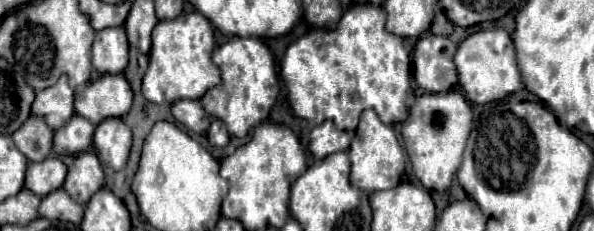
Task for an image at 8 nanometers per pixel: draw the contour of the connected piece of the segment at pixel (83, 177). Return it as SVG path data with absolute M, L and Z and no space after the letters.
M83 152L75 158L65 178L65 192L79 204L87 204L89 198L103 186L103 168L95 152Z

